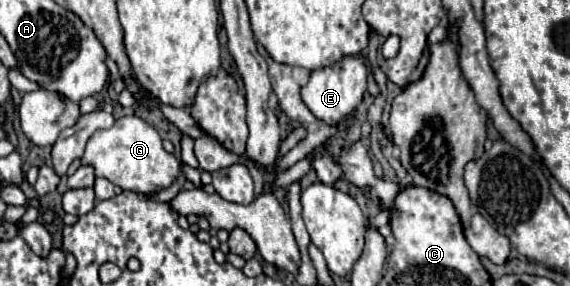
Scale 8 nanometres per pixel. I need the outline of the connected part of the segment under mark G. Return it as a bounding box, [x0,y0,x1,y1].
[82,115,180,193]

